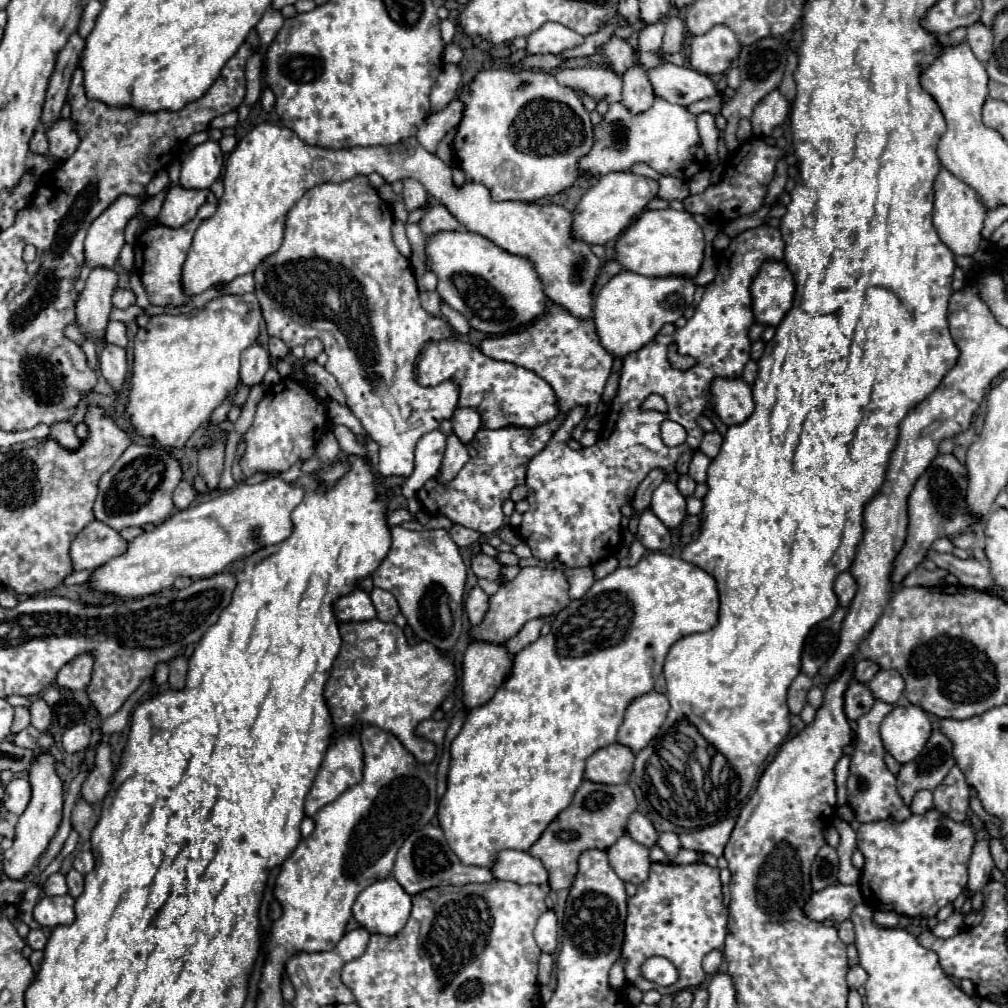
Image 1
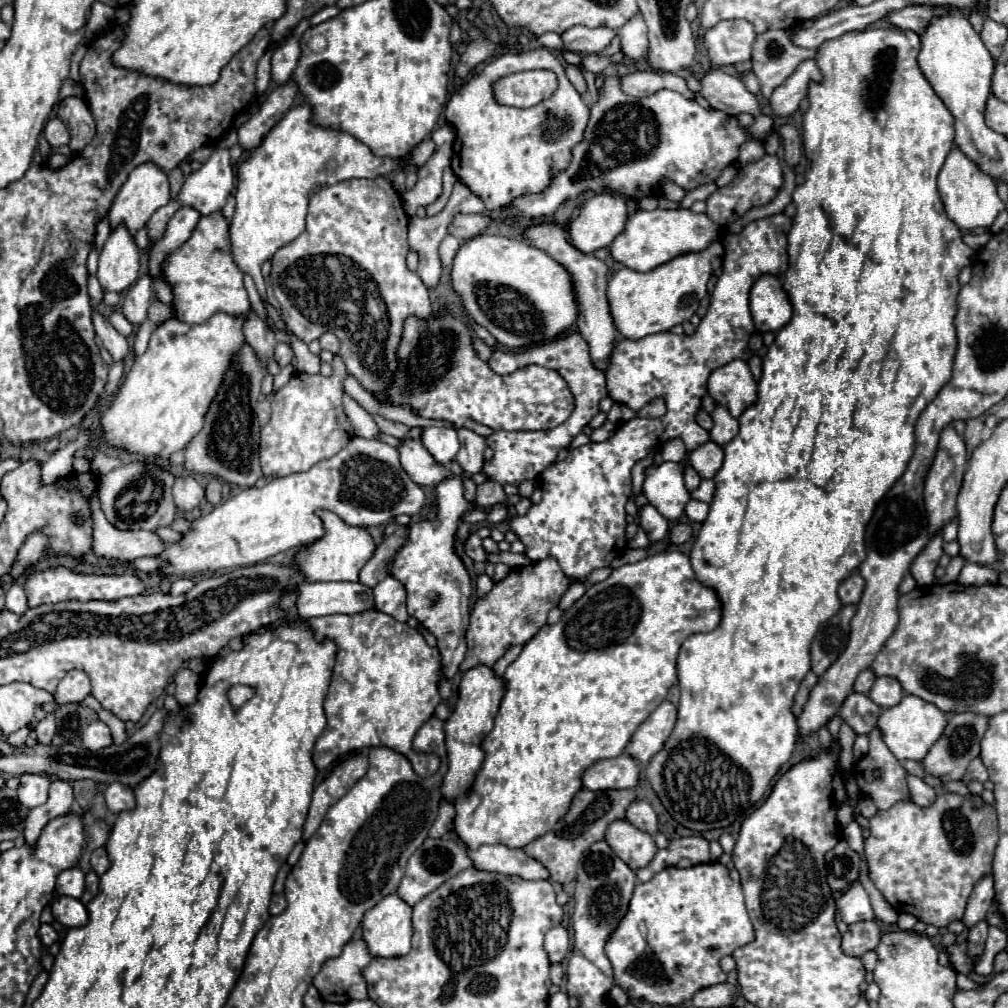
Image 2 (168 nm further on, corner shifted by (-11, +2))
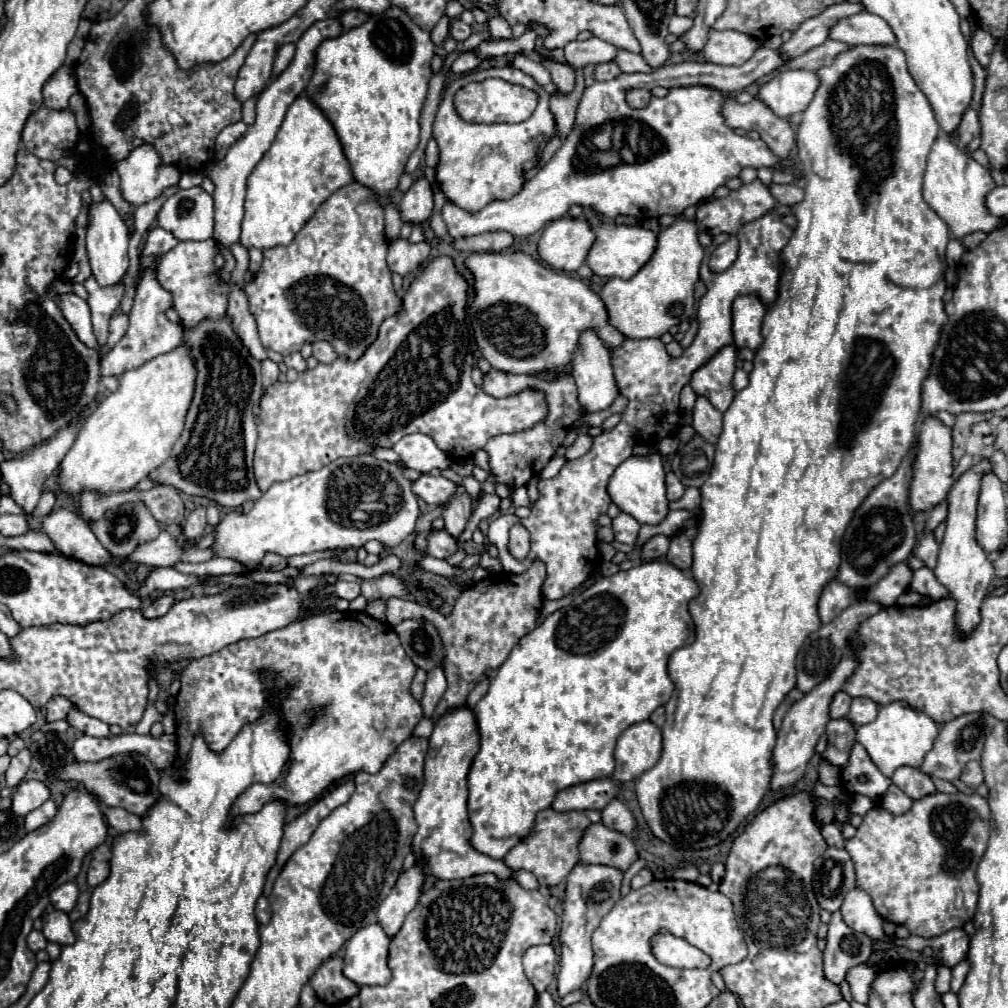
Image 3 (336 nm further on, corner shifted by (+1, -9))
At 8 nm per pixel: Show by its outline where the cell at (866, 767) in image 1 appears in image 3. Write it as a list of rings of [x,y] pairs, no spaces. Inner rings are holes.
[[[857,742],[851,750],[849,764],[841,770],[841,786],[851,796],[863,794],[873,802],[879,802],[891,786],[891,780],[885,774],[881,774],[881,770],[869,758],[867,750]]]

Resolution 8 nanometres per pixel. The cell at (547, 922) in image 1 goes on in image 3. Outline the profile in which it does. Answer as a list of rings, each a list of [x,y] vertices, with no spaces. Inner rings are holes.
[[[551,944],[531,946],[523,956],[523,968],[531,984],[537,988],[537,992],[545,992],[549,982],[553,980],[557,964],[557,954]]]

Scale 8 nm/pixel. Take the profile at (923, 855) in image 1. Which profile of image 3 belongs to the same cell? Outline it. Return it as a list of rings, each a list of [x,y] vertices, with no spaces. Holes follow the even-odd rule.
[[[937,792],[935,796],[925,796],[923,800],[915,800],[913,808],[903,816],[893,816],[881,806],[871,808],[863,816],[857,834],[845,842],[845,850],[855,864],[857,888],[871,896],[871,902],[883,920],[901,924],[915,936],[935,938],[951,928],[963,926],[973,918],[977,906],[979,886],[975,880],[975,870],[987,848],[989,816],[991,812],[985,798],[979,794],[967,796],[963,792]]]

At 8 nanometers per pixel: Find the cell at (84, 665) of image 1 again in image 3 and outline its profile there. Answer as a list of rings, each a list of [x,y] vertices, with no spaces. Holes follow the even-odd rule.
[[[55,696],[47,702],[45,710],[47,710],[47,722],[53,722],[53,720],[63,720],[67,716],[67,712],[73,708],[71,700],[65,698],[65,696]]]

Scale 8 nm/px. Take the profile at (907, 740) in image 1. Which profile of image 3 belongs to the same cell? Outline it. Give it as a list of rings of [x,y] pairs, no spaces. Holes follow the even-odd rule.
[[[891,702],[887,706],[881,706],[873,722],[857,728],[857,742],[865,746],[867,754],[885,776],[893,776],[893,772],[899,766],[919,768],[923,756],[933,748],[935,738],[937,738],[937,724],[927,714],[913,710],[905,702]]]

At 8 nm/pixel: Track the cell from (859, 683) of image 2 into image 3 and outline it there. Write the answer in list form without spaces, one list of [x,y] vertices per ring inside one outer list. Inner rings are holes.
[[[845,690],[837,692],[835,698],[833,698],[833,702],[831,702],[831,718],[843,718],[843,716],[847,716],[849,708],[851,708],[851,700],[853,698]]]

